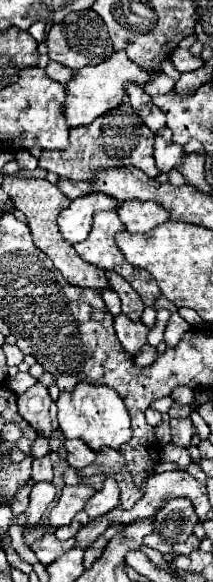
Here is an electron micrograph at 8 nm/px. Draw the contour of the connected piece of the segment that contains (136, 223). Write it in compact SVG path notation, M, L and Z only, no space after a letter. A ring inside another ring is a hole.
M125 200L119 204L117 214L129 232L149 232L169 220L169 212L159 202Z

